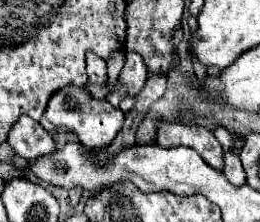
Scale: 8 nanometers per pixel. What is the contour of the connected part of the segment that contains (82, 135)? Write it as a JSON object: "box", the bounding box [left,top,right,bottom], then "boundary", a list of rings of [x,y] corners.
{"box":[45,85,123,151],"boundary":[[[73,85],[63,87],[49,99],[45,117],[57,127],[67,127],[71,133],[75,133],[79,137],[79,141],[87,149],[95,149],[95,151],[107,147],[115,139],[119,129],[123,127],[123,111],[121,109],[111,107],[107,101],[103,103],[99,99],[93,99],[85,87],[73,87]]]}

